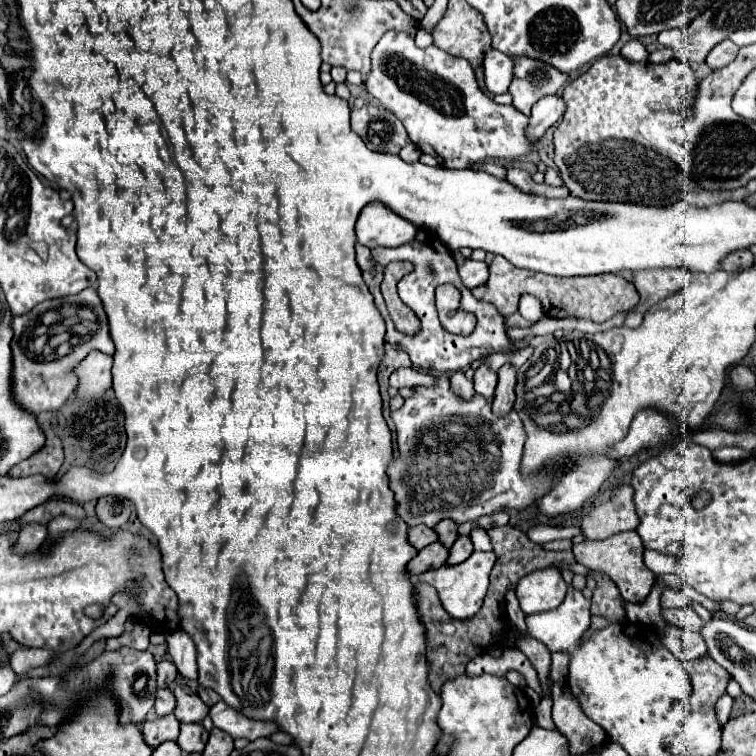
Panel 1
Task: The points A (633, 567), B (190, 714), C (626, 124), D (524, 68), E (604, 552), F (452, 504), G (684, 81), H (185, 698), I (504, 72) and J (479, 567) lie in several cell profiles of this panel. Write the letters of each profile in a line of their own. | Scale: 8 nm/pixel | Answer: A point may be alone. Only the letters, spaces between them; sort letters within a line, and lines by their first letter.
A E
B H
C G
D
F
I
J

